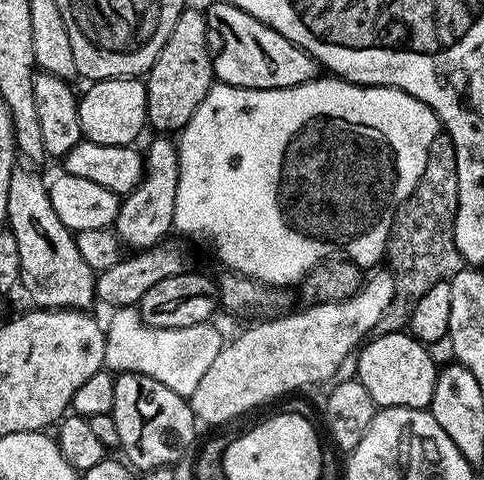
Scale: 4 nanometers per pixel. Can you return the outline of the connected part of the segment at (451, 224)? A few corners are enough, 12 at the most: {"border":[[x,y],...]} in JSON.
{"border":[[440,131],[394,211],[385,251],[399,332],[424,291],[464,268],[454,238],[456,147]]}

